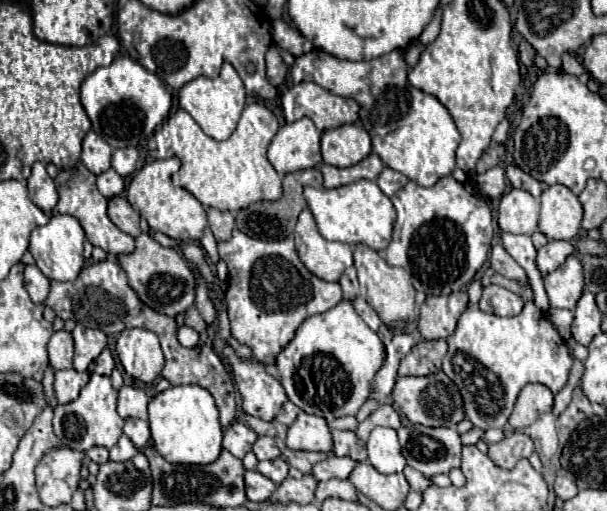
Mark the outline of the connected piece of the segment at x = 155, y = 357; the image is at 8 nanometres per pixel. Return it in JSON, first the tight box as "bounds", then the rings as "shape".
{"bounds":[117,329,163,383],"shape":[[[125,329],[117,339],[117,355],[125,373],[143,383],[155,381],[163,371],[163,351],[153,331]]]}

